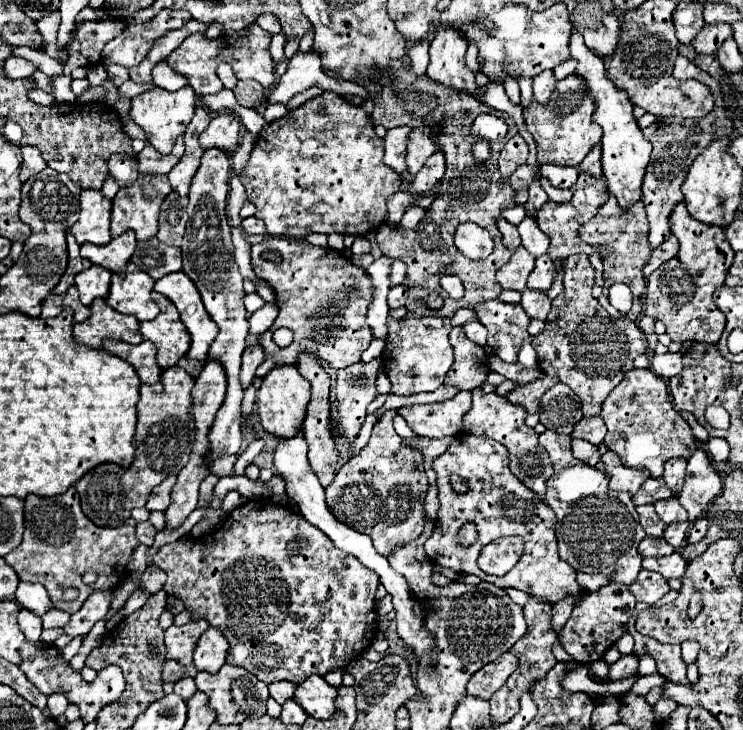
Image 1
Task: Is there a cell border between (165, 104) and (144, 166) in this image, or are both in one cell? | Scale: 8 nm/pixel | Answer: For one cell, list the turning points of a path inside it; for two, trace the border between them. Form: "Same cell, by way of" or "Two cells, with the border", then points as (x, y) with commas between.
Two cells, with the border (149, 143), (161, 154), (167, 155), (172, 152), (177, 138), (182, 137)

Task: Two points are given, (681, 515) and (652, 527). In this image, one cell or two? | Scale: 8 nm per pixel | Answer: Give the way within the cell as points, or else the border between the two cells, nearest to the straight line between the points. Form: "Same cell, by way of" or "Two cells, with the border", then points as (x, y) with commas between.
Two cells, with the border (653, 504), (653, 506), (655, 507), (655, 512), (659, 515), (659, 518), (666, 525)

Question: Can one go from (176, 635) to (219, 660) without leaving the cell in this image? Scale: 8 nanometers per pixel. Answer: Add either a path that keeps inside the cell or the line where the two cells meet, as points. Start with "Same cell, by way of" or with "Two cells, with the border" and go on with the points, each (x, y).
Two cells, with the border (194, 663), (194, 647), (197, 647), (197, 642), (199, 641), (201, 634), (204, 634), (210, 625)

